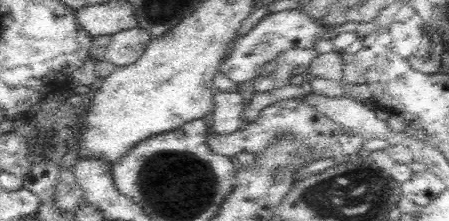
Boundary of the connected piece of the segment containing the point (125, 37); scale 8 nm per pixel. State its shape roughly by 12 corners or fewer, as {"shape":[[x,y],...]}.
{"shape":[[142,27],[110,36],[104,59],[135,63],[152,40]]}

